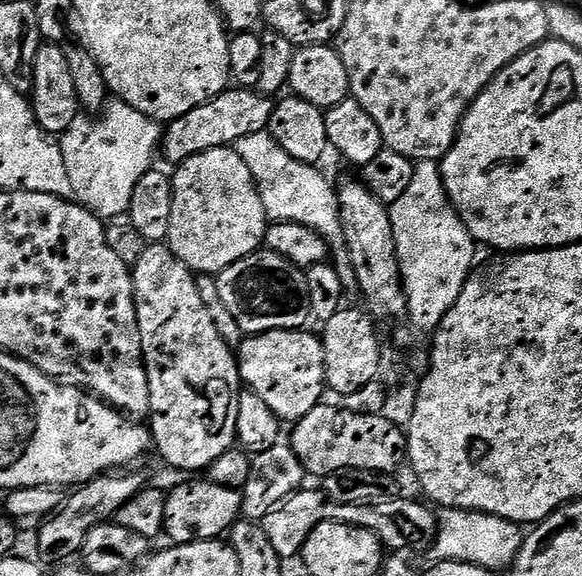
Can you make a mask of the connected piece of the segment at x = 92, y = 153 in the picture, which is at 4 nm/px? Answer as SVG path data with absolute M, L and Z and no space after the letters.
M113 101L105 110L94 117L89 113L78 114L75 121L67 128L59 139L63 153L63 165L67 165L67 177L71 177L73 199L86 207L102 220L114 219L116 215L124 215L131 205L131 193L135 193L135 185L139 185L139 177L148 171L154 170L153 154L158 154L163 143L163 127L156 119L139 113L131 105L120 101Z

